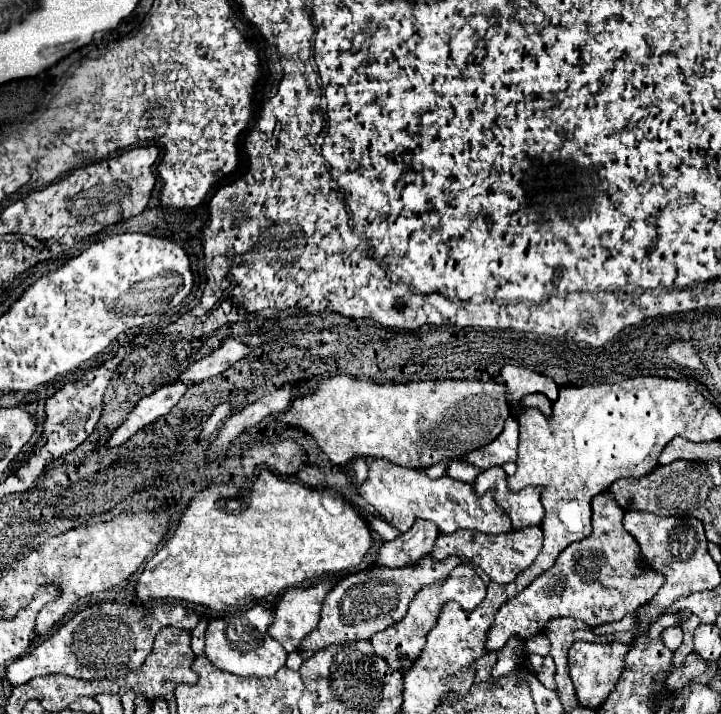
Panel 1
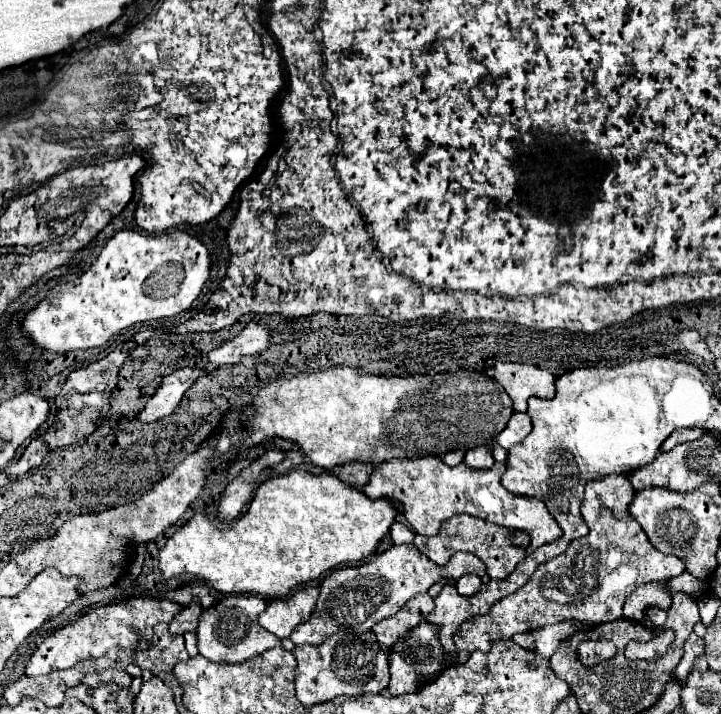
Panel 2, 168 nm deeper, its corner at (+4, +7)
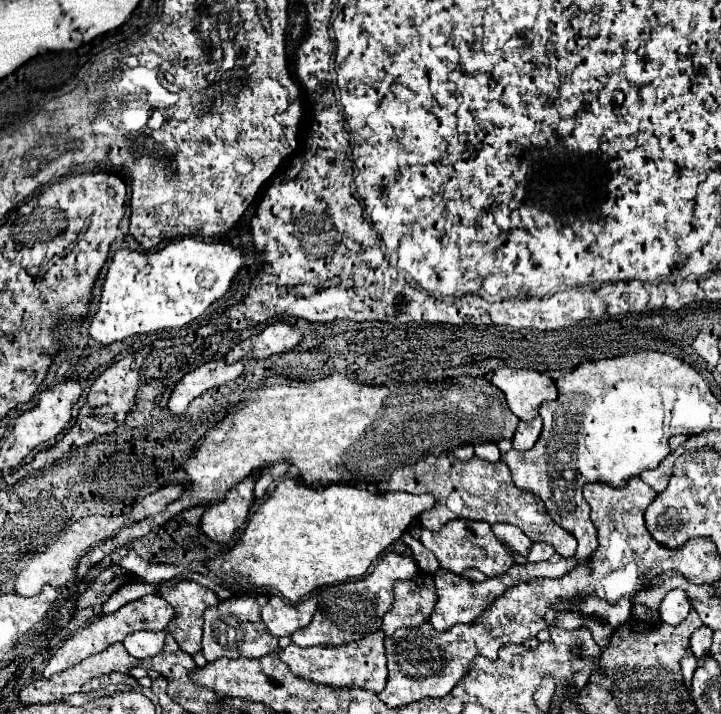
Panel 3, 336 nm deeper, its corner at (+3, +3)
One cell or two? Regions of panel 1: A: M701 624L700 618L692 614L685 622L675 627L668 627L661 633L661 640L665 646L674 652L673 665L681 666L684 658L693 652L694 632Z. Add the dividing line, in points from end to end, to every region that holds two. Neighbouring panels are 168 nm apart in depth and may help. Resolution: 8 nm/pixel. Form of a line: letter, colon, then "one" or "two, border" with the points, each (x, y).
A: two, border (680, 626), (682, 640), (675, 651)

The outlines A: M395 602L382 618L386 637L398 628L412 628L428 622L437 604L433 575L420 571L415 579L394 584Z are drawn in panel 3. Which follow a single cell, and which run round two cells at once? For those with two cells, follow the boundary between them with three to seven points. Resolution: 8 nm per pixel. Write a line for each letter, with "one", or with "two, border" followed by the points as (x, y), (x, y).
A: one

